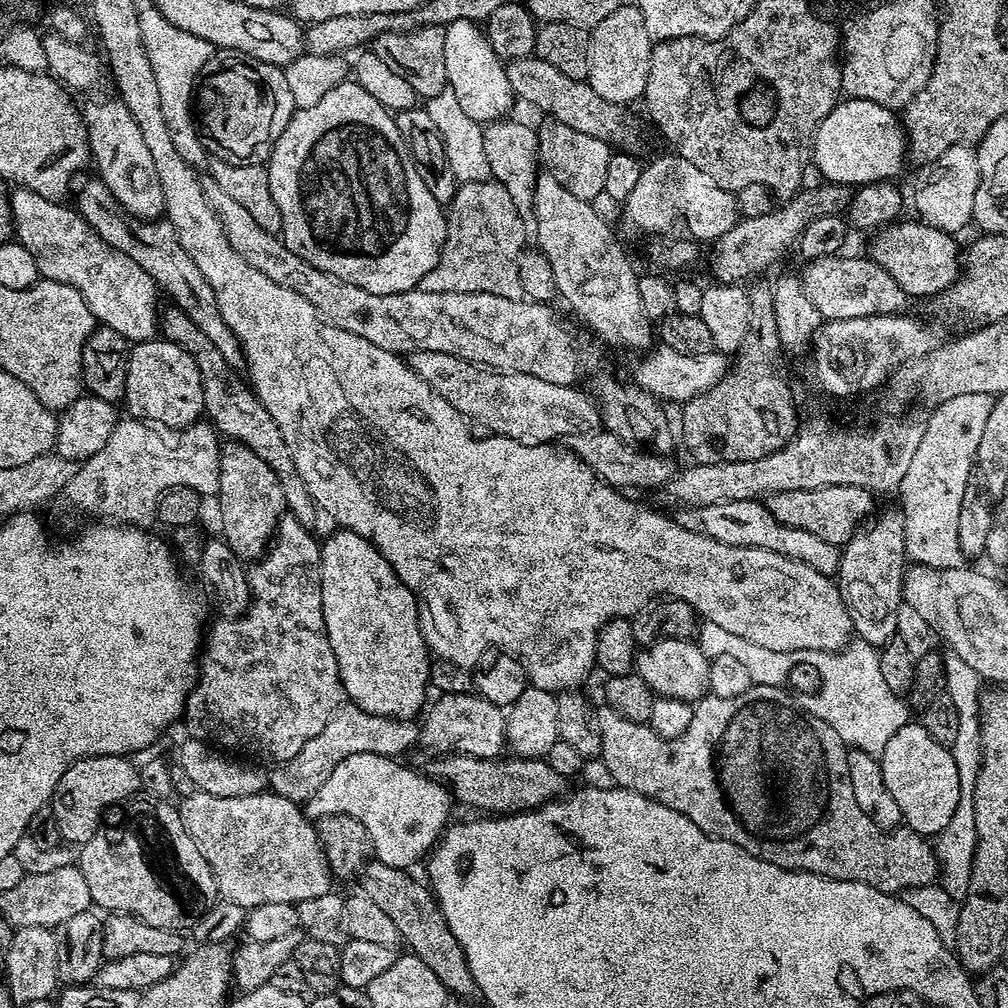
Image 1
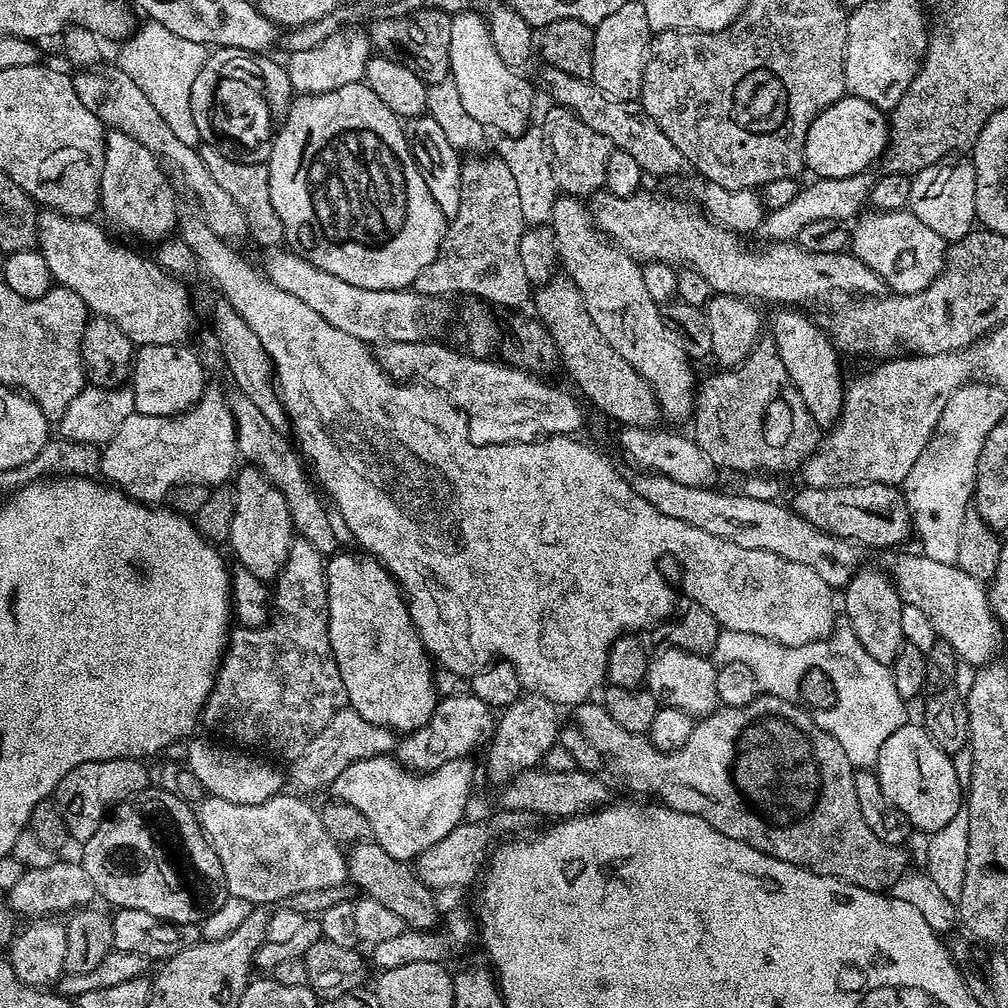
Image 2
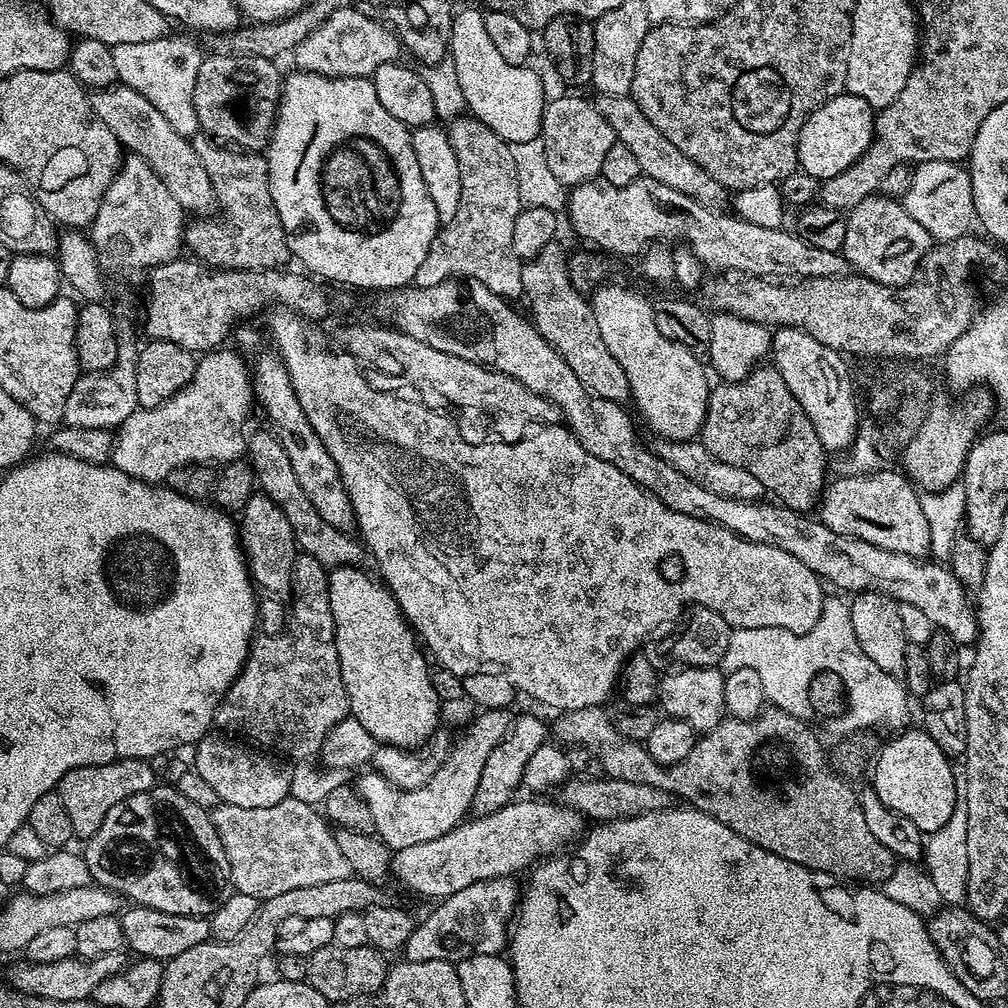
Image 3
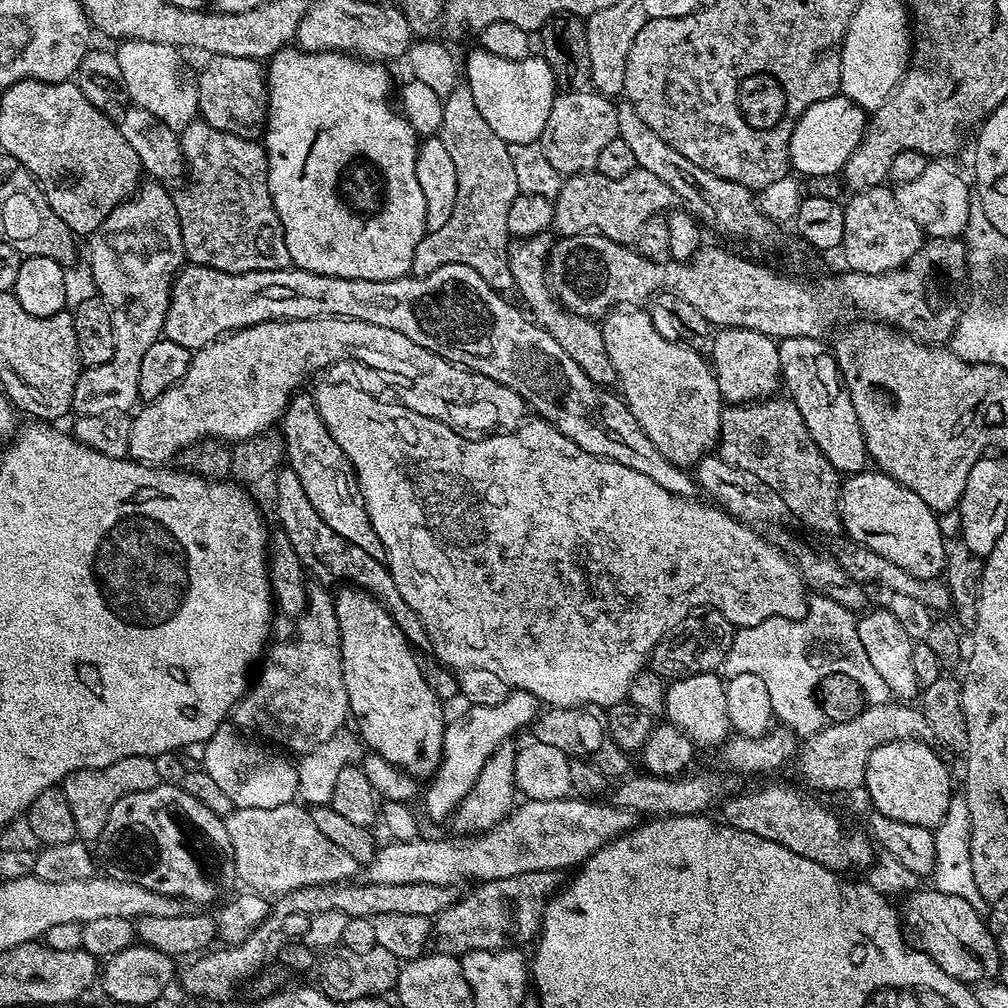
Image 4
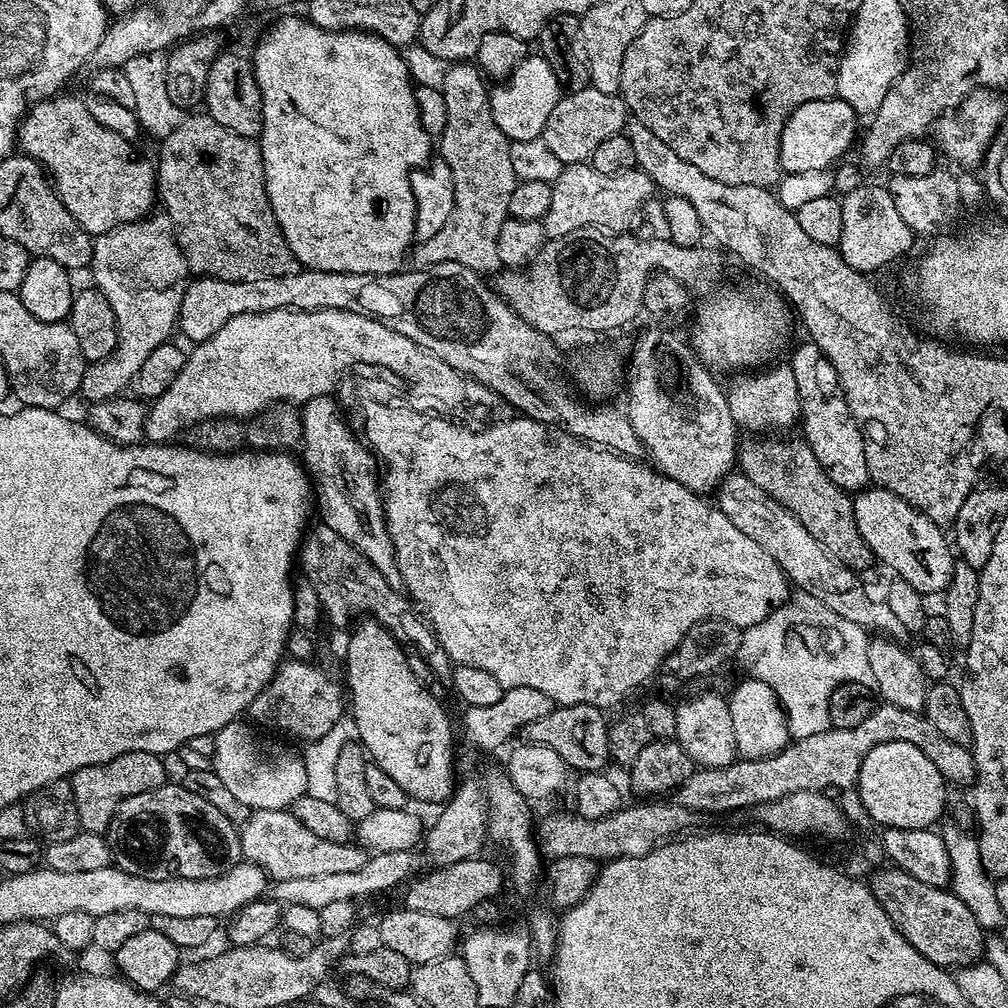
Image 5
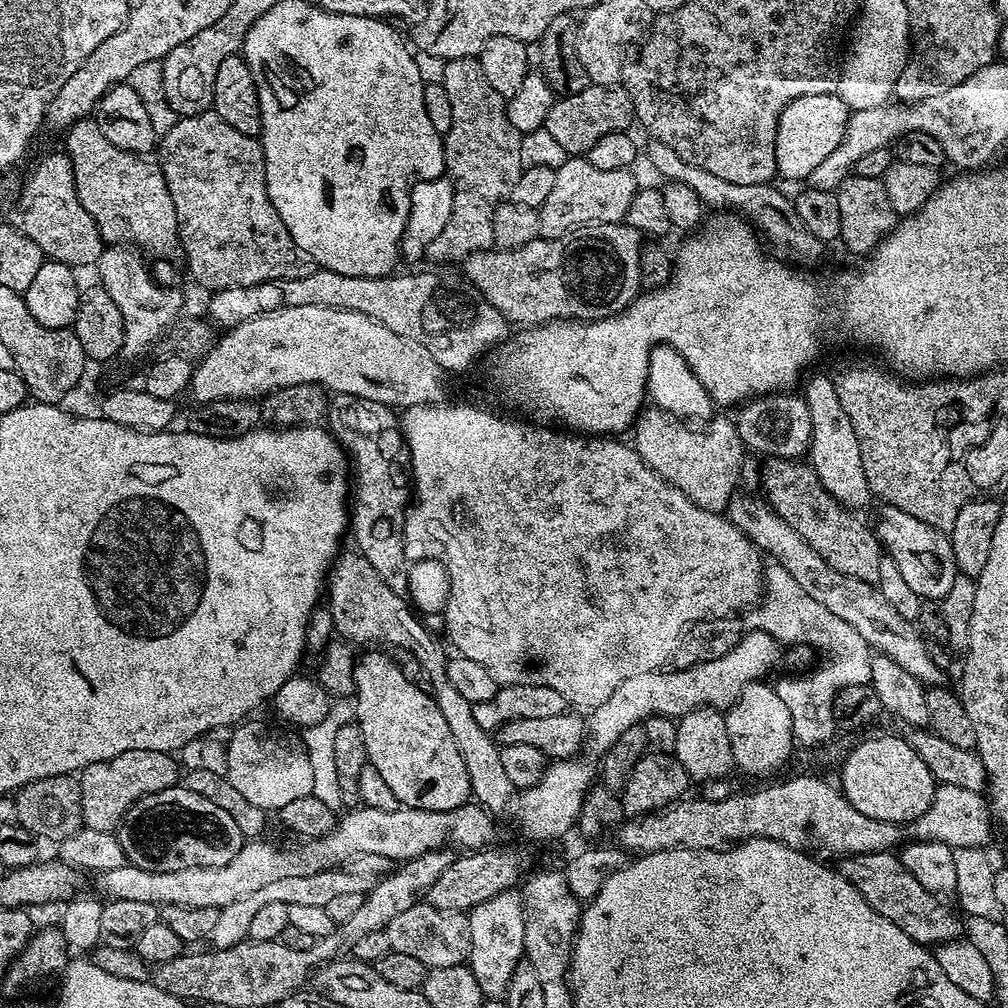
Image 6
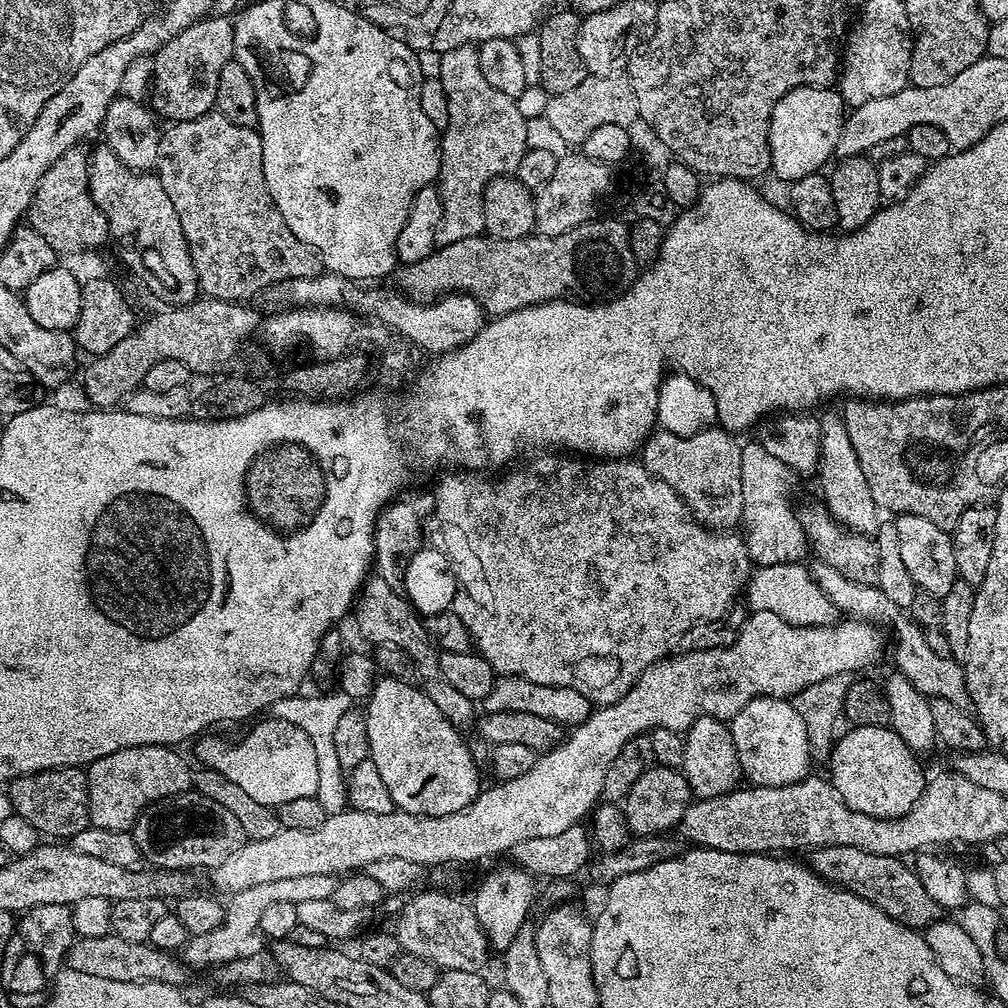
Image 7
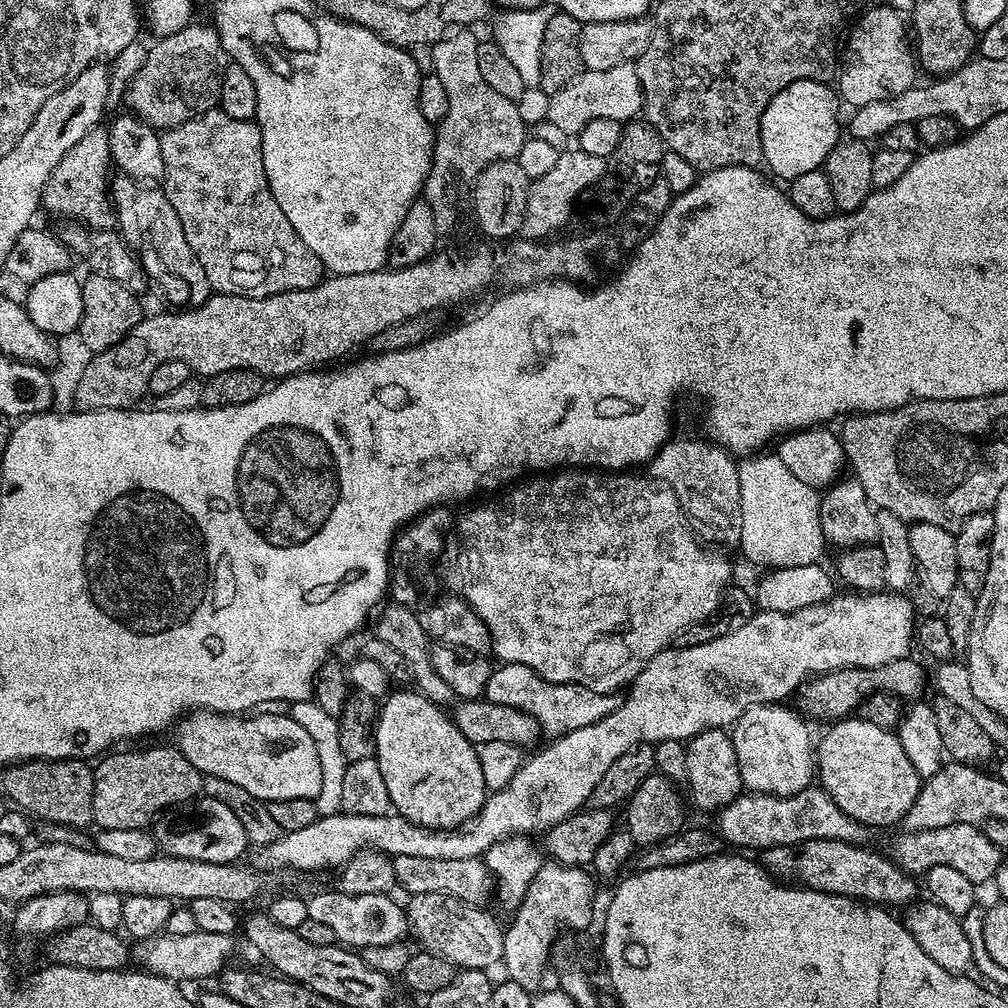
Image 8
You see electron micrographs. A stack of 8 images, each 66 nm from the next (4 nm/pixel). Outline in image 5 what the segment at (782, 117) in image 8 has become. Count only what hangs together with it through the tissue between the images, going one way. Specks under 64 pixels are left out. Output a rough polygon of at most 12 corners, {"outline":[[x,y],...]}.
{"outline":[[839,98],[806,102],[782,130],[785,173],[829,171],[857,139]]}

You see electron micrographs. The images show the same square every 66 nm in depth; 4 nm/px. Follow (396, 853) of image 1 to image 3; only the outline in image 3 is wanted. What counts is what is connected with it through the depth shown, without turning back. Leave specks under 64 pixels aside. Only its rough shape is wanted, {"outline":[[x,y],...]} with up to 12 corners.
{"outline":[[486,708],[426,786],[375,770],[354,787],[387,848],[442,838],[472,812],[490,750],[514,719]]}

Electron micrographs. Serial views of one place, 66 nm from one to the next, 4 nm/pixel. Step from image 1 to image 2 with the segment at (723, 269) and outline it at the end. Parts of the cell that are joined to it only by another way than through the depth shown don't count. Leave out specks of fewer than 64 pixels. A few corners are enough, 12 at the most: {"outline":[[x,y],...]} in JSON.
{"outline":[[871,171],[821,176],[758,229],[792,242],[821,218],[855,221],[869,203]]}

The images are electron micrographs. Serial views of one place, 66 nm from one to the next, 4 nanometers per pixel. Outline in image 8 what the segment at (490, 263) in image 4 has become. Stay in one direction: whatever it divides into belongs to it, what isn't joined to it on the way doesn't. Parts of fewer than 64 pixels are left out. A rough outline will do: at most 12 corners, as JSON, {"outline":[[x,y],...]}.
{"outline":[[470,30],[431,47],[450,107],[424,186],[440,202],[515,159],[528,137],[517,103],[479,73]]}

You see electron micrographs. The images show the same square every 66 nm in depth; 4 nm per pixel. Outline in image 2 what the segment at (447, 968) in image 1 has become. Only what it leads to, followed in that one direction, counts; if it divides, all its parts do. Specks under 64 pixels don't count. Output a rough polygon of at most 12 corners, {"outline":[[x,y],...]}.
{"outline":[[371,839],[347,849],[348,880],[409,929],[441,923],[433,889]]}

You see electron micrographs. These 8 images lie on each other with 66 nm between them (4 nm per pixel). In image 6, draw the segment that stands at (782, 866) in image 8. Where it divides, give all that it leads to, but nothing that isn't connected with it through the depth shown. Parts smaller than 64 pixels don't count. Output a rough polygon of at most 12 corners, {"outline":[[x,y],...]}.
{"outline":[[899,855],[838,864],[858,894],[925,946],[961,935],[962,920]]}

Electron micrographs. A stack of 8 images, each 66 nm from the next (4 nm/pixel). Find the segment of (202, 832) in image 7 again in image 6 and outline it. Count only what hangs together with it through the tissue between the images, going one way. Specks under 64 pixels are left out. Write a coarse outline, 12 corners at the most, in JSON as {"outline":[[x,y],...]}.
{"outline":[[183,786],[119,825],[127,863],[226,866],[246,843],[226,810]]}

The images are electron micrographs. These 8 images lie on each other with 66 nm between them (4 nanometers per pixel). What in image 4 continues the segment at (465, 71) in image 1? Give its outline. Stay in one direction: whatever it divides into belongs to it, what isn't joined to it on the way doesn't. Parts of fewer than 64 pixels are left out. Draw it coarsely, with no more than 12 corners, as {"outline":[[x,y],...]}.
{"outline":[[482,47],[464,80],[508,145],[537,143],[558,95],[538,54]]}

